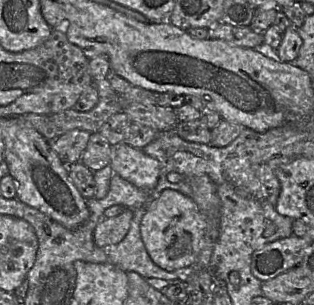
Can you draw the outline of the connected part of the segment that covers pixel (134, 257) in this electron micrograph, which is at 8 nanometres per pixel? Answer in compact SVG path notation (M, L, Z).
M144 208L134 211L134 223L132 220L132 230L125 242L119 247L103 248L108 256L108 262L114 264L125 272L136 272L147 278L158 278L163 280L188 280L194 272L192 266L176 271L166 271L157 266L150 258L141 238L140 222L145 214Z

